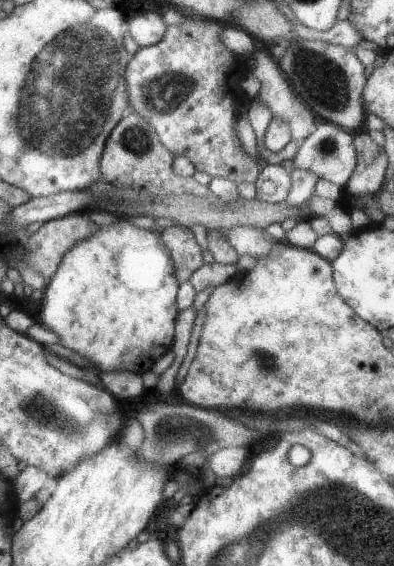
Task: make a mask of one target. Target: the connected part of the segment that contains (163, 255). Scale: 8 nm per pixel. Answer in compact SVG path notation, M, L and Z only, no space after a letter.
M117 216L117 223L99 225L91 237L77 241L61 257L57 271L43 290L44 310L39 317L42 325L57 335L62 347L75 351L97 372L127 371L140 375L171 350L179 312L176 307L177 289L173 261L160 235L135 227L128 218Z

